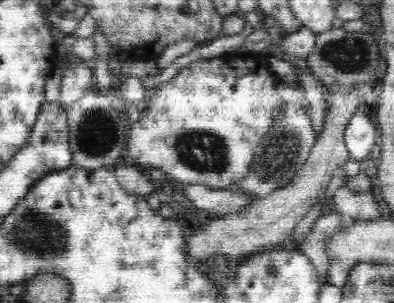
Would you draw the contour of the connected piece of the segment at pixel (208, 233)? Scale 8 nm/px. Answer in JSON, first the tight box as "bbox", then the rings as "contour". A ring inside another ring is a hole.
{"bbox":[185,88,360,267],"contour":[[[348,88],[350,91],[346,90],[344,93],[335,92],[325,95],[327,119],[322,134],[317,138],[309,159],[301,171],[297,172],[295,178],[285,188],[255,200],[251,207],[237,214],[211,217],[206,228],[201,228],[189,236],[189,240],[185,243],[189,244],[187,254],[191,258],[189,262],[192,265],[205,267],[205,262],[211,258],[211,254],[217,254],[217,252],[223,259],[244,261],[248,256],[261,251],[287,245],[299,220],[309,212],[327,190],[333,178],[333,172],[337,168],[345,168],[349,159],[344,134],[349,120],[356,112],[360,97],[357,95],[357,89]],[[195,260],[197,260],[197,265],[195,265]]]}

